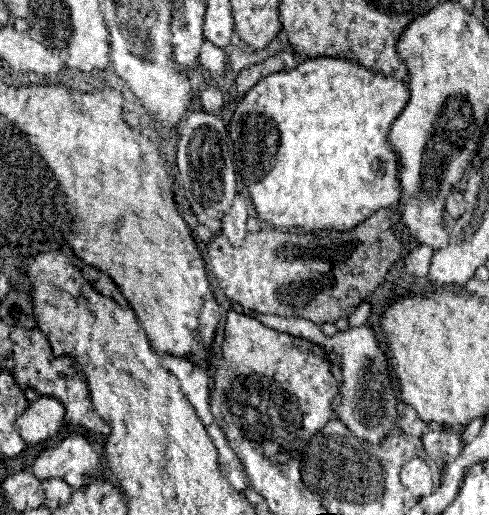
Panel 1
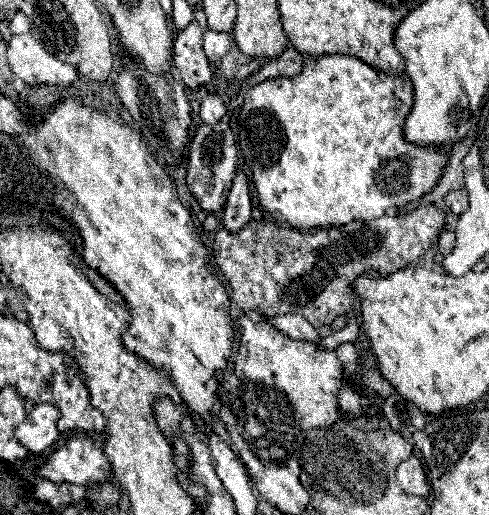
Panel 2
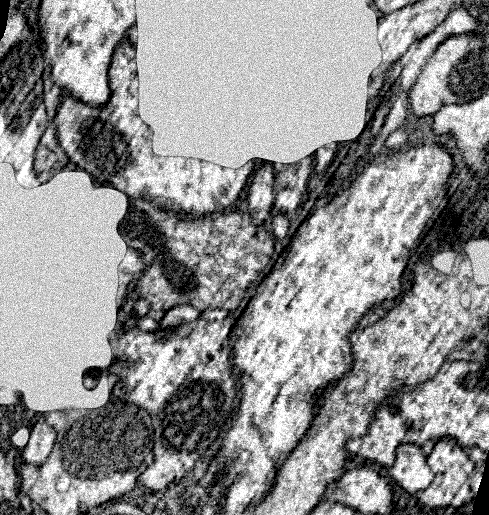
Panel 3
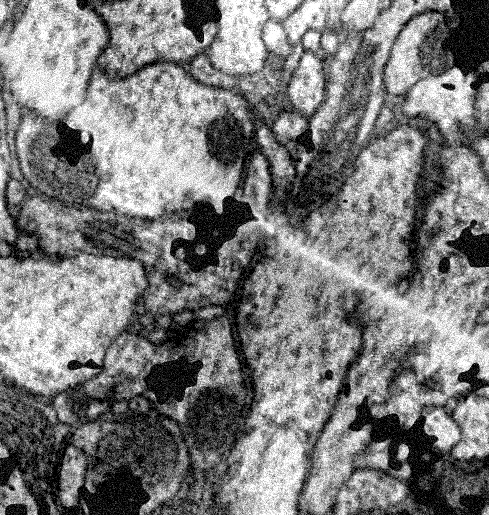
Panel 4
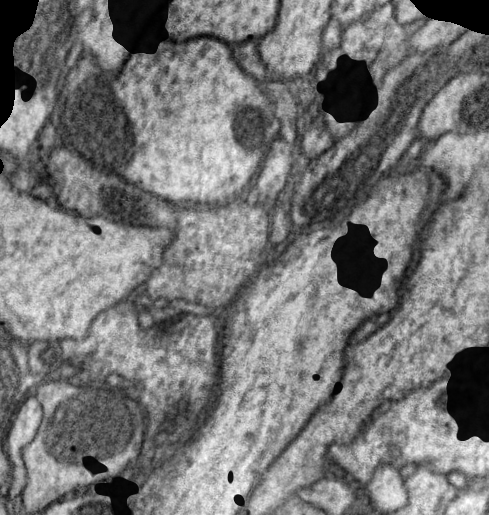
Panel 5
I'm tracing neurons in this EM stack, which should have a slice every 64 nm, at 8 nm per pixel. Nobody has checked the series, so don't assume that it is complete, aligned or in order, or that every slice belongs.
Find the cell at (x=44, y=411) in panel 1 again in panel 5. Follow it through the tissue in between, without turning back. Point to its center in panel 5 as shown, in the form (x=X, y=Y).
(x=385, y=491)

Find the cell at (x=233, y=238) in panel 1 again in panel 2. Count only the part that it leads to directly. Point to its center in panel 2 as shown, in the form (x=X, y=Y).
(x=237, y=214)

